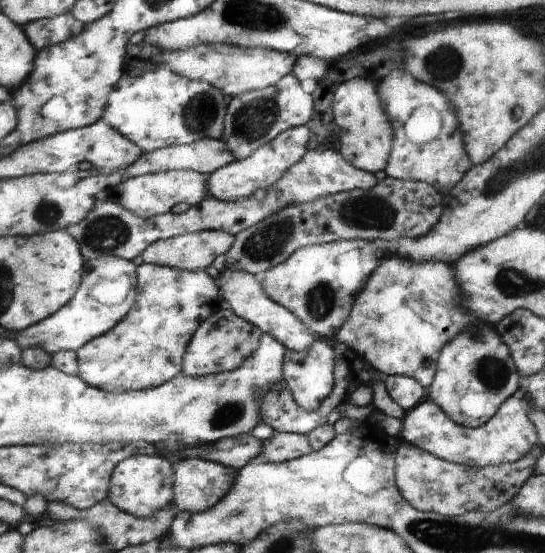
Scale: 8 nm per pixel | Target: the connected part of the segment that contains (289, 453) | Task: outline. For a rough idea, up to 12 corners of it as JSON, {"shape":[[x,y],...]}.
{"shape":[[275,432],[260,459],[286,463],[311,454],[310,435]]}

